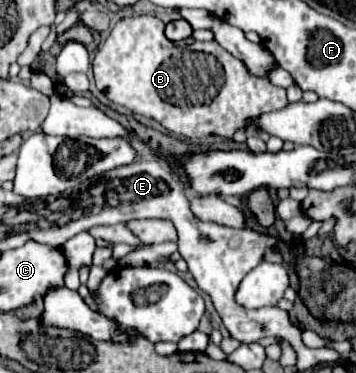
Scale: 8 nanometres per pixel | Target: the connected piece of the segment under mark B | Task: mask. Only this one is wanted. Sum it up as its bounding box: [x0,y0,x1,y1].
[94,16,288,138]

